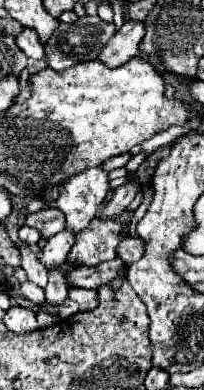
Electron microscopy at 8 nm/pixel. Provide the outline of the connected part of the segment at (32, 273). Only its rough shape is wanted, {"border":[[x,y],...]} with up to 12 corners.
{"border":[[18,246],[28,280],[44,288],[48,270],[30,248]]}

